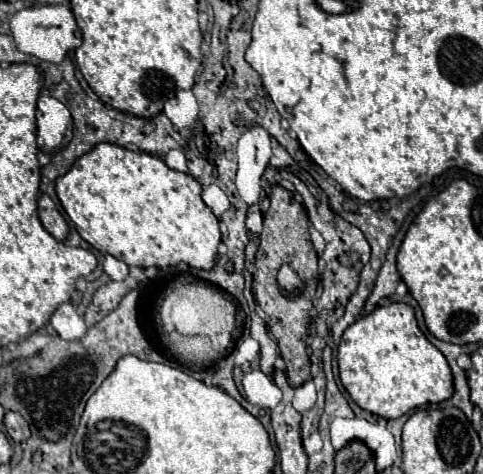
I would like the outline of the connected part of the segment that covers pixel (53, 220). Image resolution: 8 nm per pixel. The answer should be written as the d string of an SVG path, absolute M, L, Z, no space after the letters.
M40 195L38 215L40 215L40 221L42 221L44 229L46 229L52 237L56 237L58 241L66 241L70 227L68 227L66 219L60 215L60 211L56 209L54 201L52 201L48 195Z

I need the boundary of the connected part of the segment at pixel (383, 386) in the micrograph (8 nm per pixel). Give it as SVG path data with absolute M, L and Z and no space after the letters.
M390 303L356 319L338 345L340 381L348 395L368 413L396 419L428 403L452 397L452 371L444 355L418 329L414 309L406 303Z

